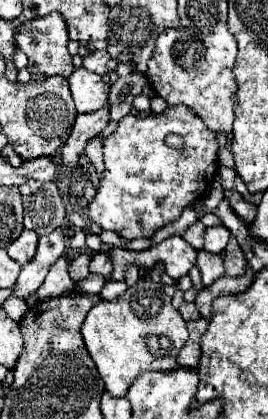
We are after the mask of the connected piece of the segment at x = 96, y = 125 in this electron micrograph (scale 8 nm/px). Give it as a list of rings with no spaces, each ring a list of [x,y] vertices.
[[[109,102],[95,112],[77,116],[73,132],[61,148],[61,170],[63,170],[65,176],[79,166],[77,164],[79,154],[85,152],[85,146],[89,144],[89,140],[95,138],[109,124],[109,120],[111,120],[109,118]]]

